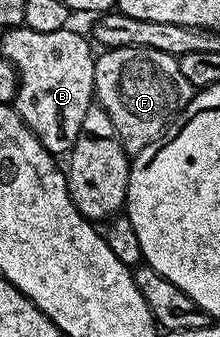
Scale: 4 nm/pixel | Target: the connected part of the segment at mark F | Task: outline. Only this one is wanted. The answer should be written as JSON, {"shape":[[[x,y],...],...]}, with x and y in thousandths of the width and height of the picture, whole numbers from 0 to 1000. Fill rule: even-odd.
{"shape":[[[686,139],[477,145],[436,160],[423,196],[436,309],[464,312],[486,341],[505,341],[550,430],[591,460],[650,448],[668,424],[714,415],[773,380],[777,362],[850,318],[886,273],[832,211],[814,211],[805,172]]]}

